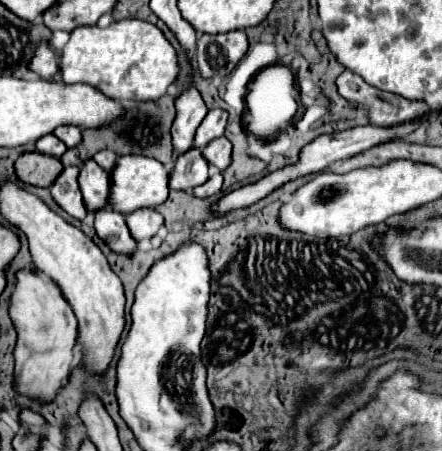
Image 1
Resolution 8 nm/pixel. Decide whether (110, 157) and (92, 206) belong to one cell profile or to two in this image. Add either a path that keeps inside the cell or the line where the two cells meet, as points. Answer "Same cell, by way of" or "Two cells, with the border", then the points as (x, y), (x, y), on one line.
Two cells, with the border (92, 159), (95, 160), (95, 162), (97, 162), (97, 164), (99, 164), (99, 166), (101, 166), (103, 170), (105, 170), (105, 172), (110, 173)

